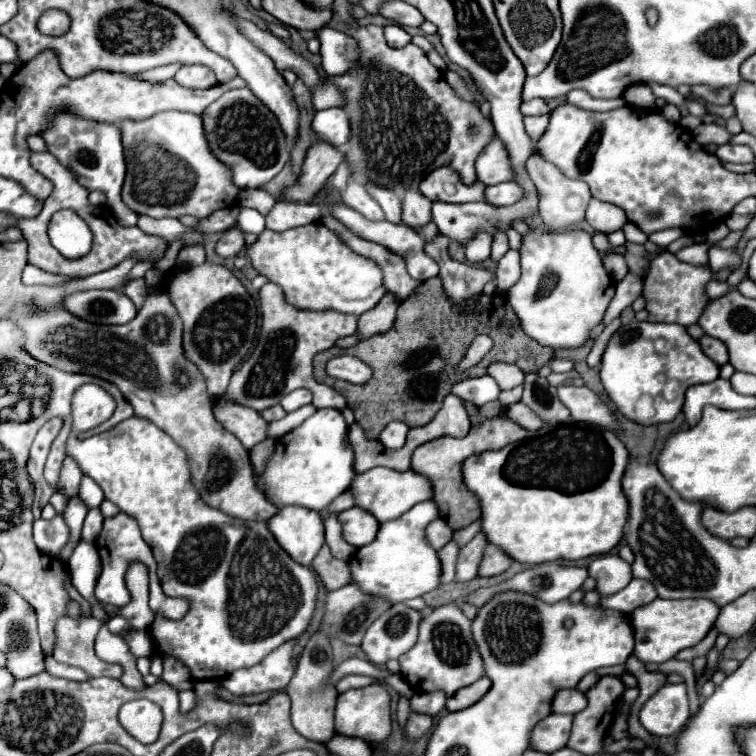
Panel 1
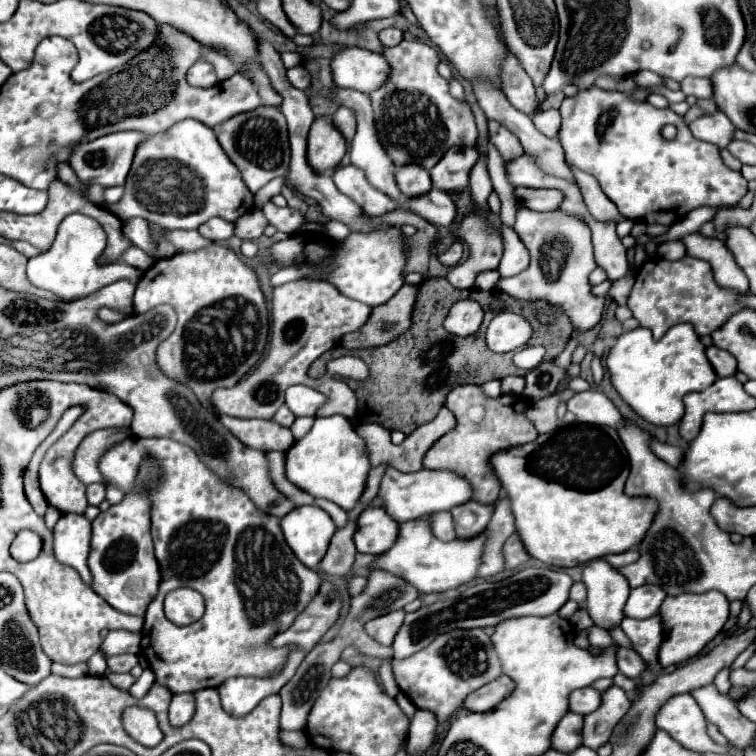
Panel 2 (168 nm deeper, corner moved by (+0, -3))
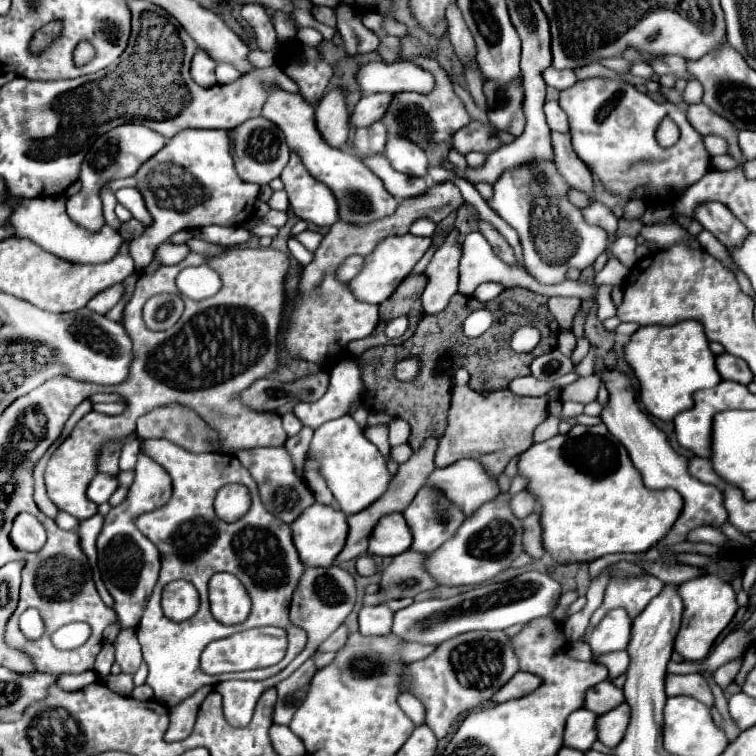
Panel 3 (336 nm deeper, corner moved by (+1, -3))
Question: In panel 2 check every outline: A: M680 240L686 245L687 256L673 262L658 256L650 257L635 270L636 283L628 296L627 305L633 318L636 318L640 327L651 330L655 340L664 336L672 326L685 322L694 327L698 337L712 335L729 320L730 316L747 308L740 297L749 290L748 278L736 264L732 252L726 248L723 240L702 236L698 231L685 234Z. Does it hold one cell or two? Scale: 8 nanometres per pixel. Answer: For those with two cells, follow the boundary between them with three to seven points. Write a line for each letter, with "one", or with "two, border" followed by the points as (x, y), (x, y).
A: two, border (687, 255), (707, 261), (718, 283), (734, 288), (741, 294)

